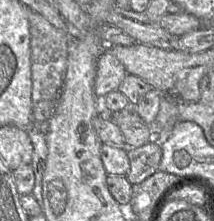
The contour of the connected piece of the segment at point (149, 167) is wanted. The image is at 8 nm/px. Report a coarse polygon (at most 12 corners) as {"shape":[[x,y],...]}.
{"shape":[[158,139],[127,149],[132,185],[159,170]]}

